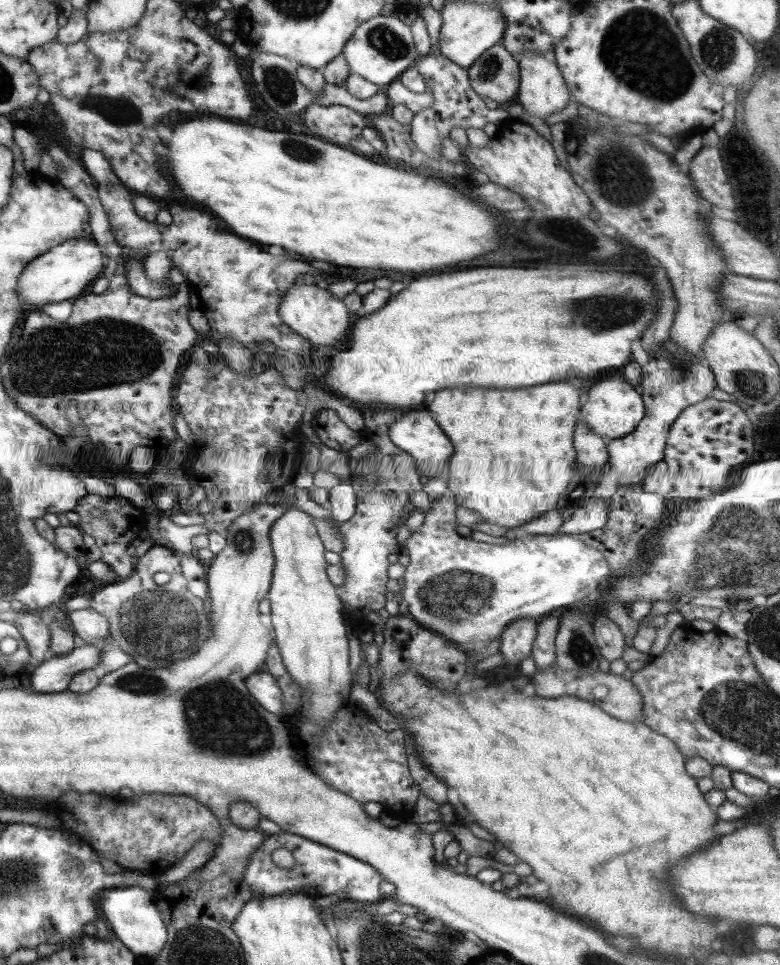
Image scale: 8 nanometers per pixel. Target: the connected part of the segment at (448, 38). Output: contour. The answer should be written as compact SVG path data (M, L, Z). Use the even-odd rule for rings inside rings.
M456 1L445 5L441 15L442 27L440 28L440 36L438 36L440 54L449 58L466 71L472 67L474 61L483 52L501 42L504 30L506 30L506 21L500 15L498 7Z

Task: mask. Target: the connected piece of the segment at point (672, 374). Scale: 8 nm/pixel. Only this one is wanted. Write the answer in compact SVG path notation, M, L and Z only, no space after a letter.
M670 336L661 342L657 351L649 354L648 363L641 367L641 385L644 418L634 432L607 443L608 463L612 465L612 472L620 487L643 484L647 468L663 460L668 433L680 413L692 404L706 400L717 386L715 376L706 362L687 353Z

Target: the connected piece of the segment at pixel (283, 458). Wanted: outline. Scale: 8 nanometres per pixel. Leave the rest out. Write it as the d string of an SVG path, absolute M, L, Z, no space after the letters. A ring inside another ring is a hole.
M197 346L188 354L186 361L188 362L188 366L186 366L184 372L180 371L173 399L175 400L174 404L176 405L177 412L184 417L184 420L189 424L197 440L198 454L192 454L192 464L190 464L192 468L188 468L188 476L190 476L188 480L190 480L192 485L198 485L204 489L206 499L212 502L212 512L208 512L206 515L199 515L197 512L189 514L184 516L184 518L174 519L174 524L178 524L178 526L206 525L209 533L216 532L226 534L230 525L236 521L236 518L248 512L250 508L254 508L254 506L258 506L264 502L270 490L292 487L296 470L304 456L302 452L304 435L301 431L301 424L303 422L302 414L304 414L306 403L309 400L303 390L295 391L293 388L287 387L283 376L274 367L268 367L268 364L263 365L259 373L253 368L252 371L248 371L247 373L237 373L225 363L222 354L220 354L220 357L210 356L210 364L206 362L204 368L200 368L200 366L198 366Z

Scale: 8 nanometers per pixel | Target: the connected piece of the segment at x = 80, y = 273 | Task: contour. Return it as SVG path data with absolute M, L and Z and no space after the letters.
M93 238L68 239L32 260L21 272L14 290L25 303L36 308L51 302L80 298L87 294L90 284L102 276L105 263L106 257Z

